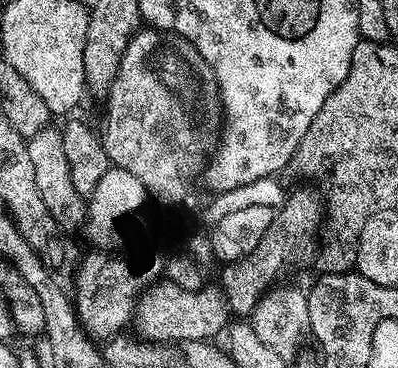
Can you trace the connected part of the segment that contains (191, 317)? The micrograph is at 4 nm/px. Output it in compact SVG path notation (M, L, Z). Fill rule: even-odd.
M166 280L153 286L140 293L133 307L133 327L140 339L156 344L186 344L215 340L218 334L220 337L226 331L229 325L227 306L217 291L210 288L186 290Z

